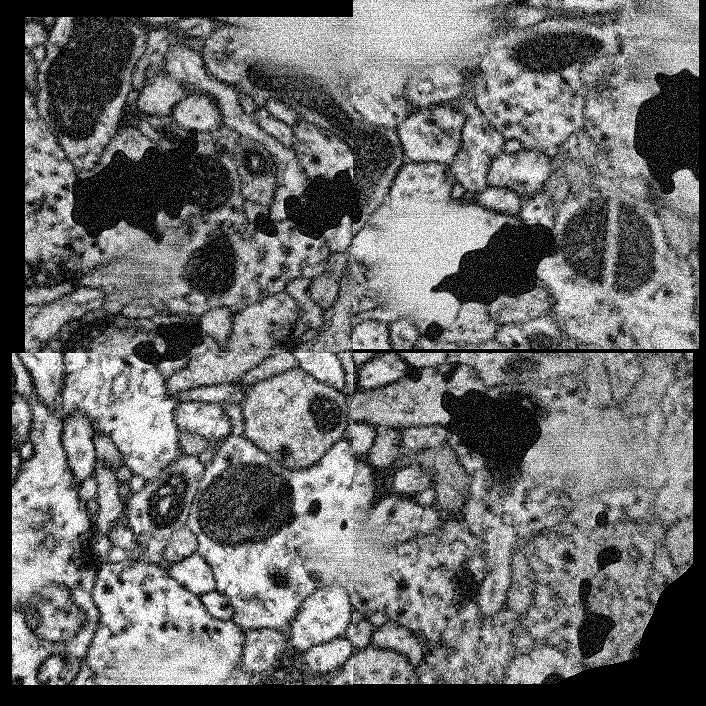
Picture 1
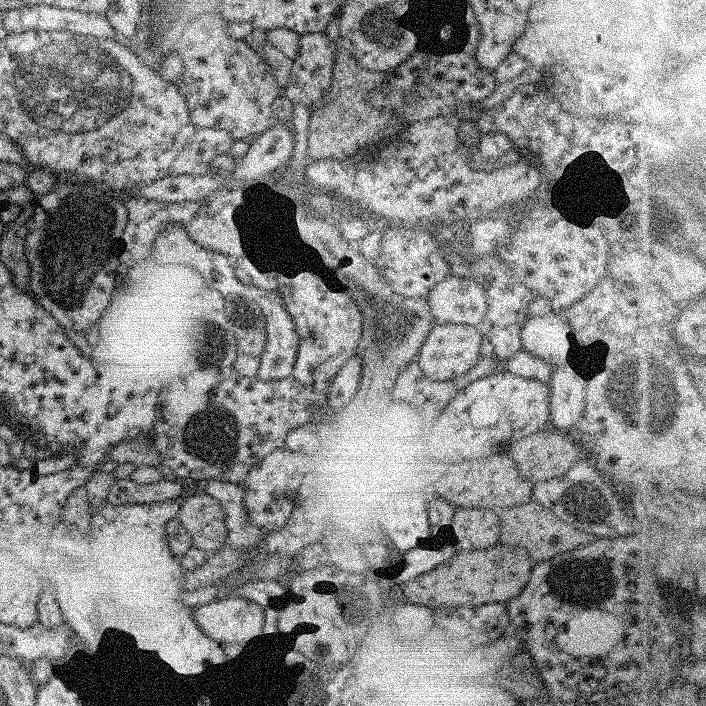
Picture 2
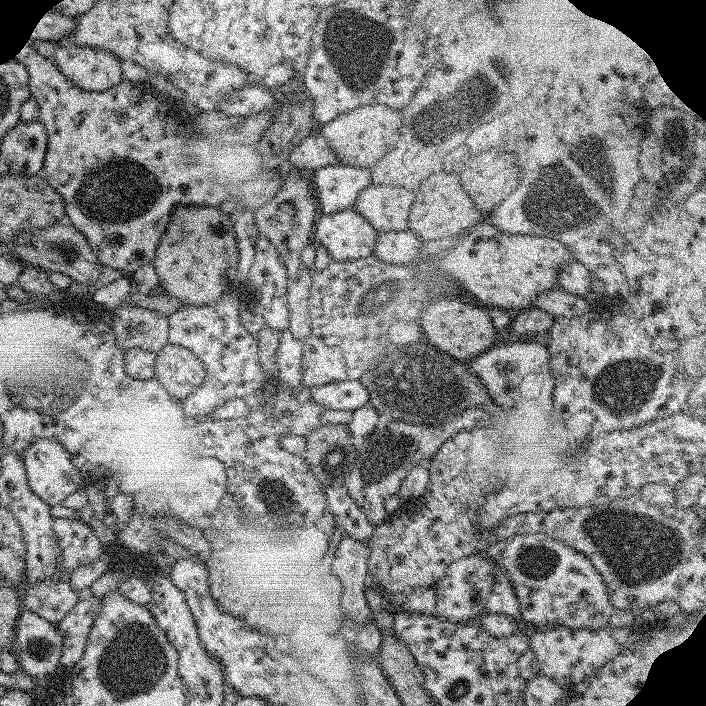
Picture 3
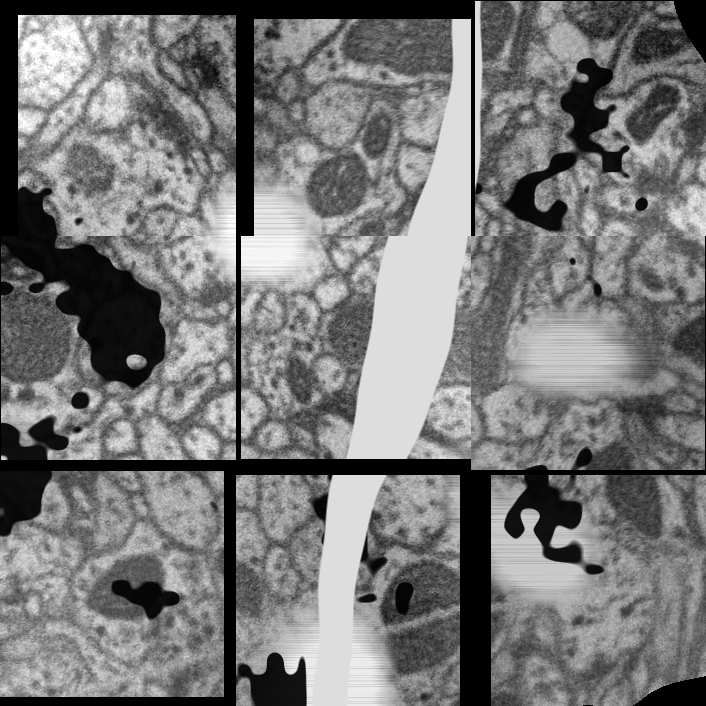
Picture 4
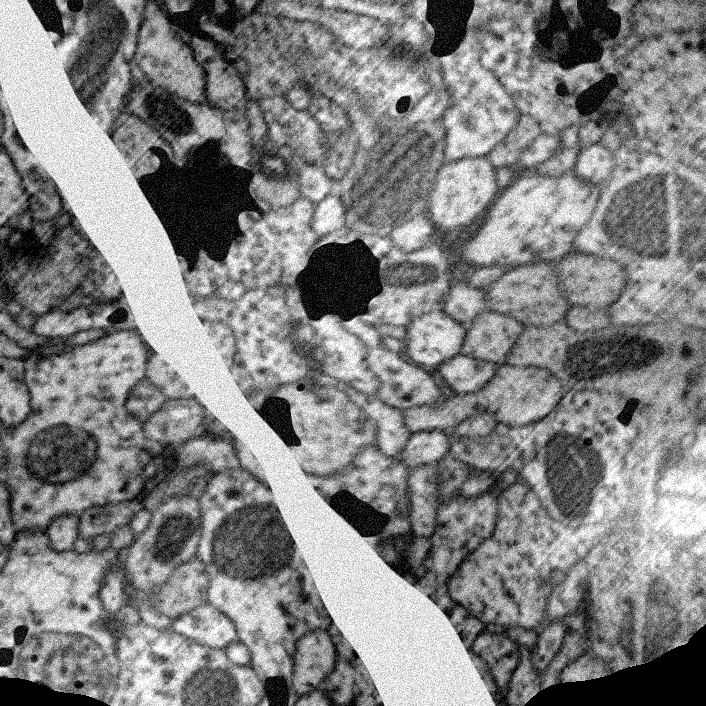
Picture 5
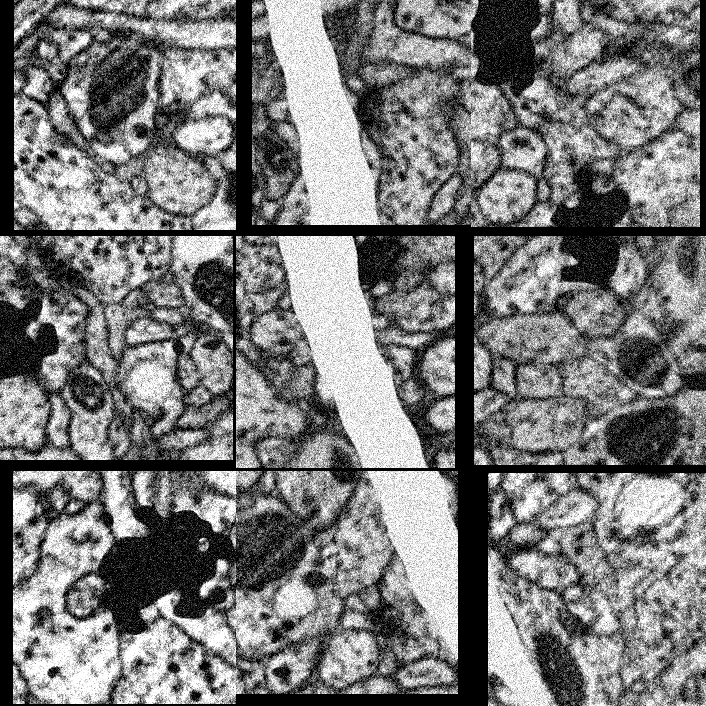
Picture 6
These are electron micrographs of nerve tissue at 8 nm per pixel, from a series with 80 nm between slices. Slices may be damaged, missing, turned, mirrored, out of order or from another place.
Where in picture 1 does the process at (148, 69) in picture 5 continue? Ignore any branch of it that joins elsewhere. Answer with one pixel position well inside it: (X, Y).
(159, 95)

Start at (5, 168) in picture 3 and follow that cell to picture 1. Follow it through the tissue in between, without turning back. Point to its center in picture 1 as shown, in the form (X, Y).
(193, 573)

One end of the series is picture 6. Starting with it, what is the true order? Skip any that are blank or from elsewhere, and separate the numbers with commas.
6, 2, 1, 4, 5, 3

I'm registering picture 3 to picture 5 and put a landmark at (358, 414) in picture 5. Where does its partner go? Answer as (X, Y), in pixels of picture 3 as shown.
(234, 228)

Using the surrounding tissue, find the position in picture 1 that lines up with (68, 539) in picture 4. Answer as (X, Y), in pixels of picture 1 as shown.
(434, 511)

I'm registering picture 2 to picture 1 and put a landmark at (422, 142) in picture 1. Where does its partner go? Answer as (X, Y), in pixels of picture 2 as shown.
(447, 307)

